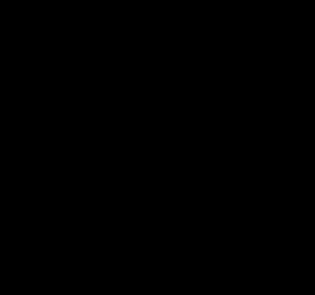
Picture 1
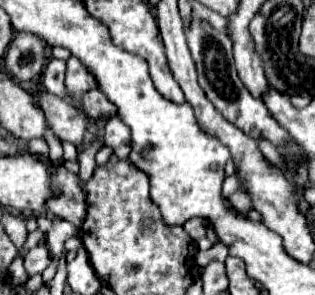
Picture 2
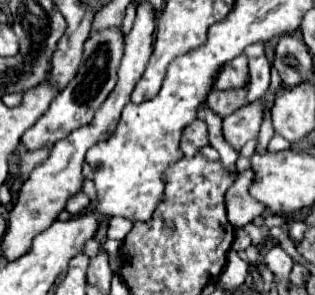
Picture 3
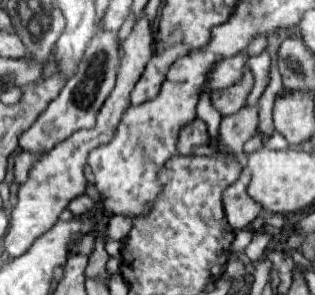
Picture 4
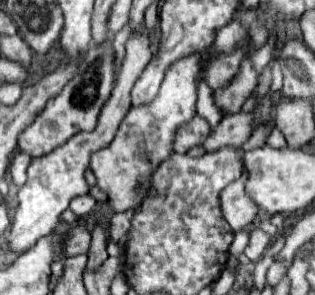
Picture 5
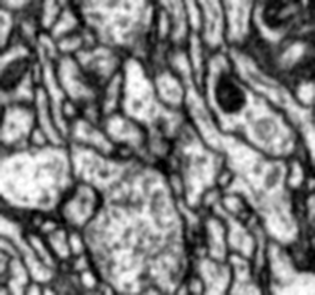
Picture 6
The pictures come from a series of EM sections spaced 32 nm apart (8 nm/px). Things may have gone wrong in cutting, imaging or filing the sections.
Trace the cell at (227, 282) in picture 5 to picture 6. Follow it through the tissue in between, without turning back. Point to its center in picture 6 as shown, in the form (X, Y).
(89, 279)

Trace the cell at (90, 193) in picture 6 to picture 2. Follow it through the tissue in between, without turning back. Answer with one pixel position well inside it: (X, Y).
(73, 205)

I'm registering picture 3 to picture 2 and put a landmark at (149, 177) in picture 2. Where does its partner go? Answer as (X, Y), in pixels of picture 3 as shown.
(165, 177)

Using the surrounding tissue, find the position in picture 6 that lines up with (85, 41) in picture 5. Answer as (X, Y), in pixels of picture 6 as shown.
(229, 41)

